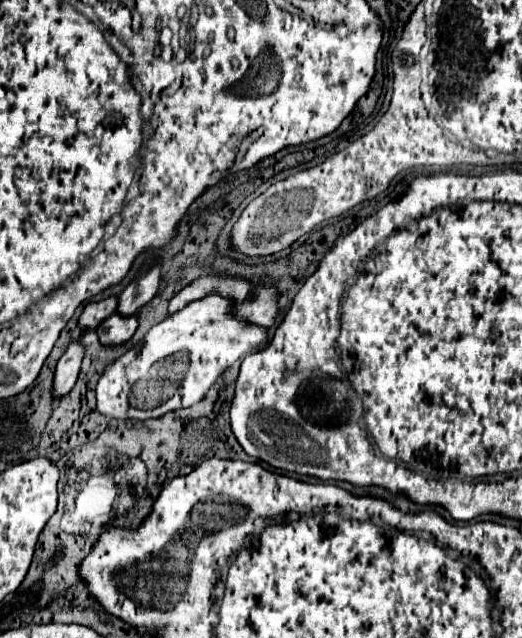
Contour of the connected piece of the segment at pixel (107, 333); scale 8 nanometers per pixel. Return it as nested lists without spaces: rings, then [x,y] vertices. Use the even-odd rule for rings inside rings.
[[[112,313],[106,321],[98,325],[98,337],[104,345],[118,345],[128,341],[138,327],[138,313],[134,315],[122,315],[122,313]]]

